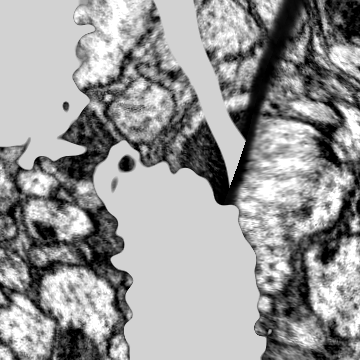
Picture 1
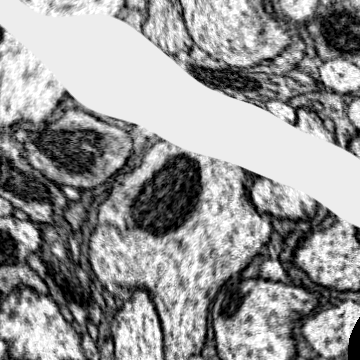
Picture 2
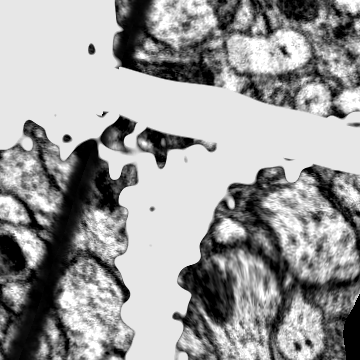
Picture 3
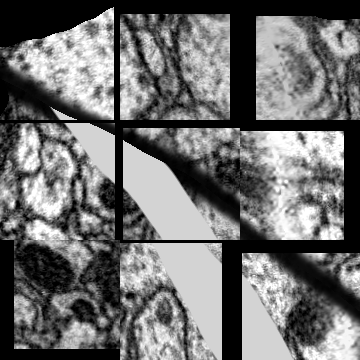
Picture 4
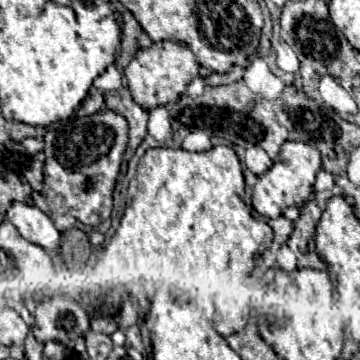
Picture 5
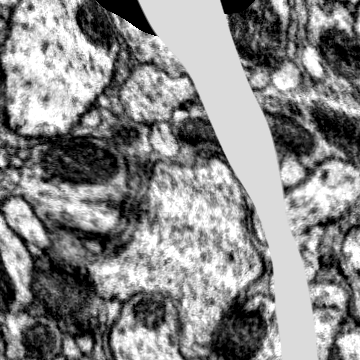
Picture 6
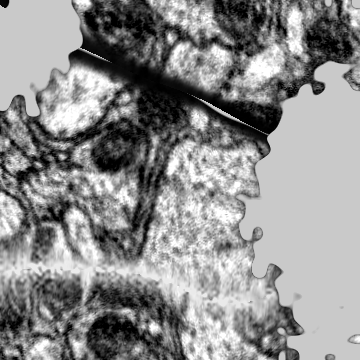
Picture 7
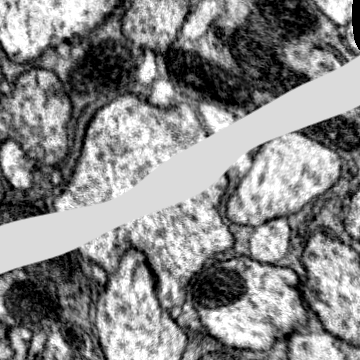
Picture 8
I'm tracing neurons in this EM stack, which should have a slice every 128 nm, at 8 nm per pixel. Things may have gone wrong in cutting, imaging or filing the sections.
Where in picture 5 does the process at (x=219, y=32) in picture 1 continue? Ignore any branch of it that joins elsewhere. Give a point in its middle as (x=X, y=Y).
(x=159, y=76)

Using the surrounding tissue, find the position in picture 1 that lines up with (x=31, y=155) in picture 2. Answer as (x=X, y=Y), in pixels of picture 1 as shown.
(x=103, y=118)

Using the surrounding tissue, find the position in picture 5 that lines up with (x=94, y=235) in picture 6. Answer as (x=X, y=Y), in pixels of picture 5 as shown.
(x=94, y=225)

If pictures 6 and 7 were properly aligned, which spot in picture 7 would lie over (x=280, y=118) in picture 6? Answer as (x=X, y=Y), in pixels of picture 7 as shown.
(x=264, y=110)

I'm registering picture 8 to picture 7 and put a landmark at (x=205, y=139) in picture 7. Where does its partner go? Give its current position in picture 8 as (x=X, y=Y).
(x=145, y=99)

